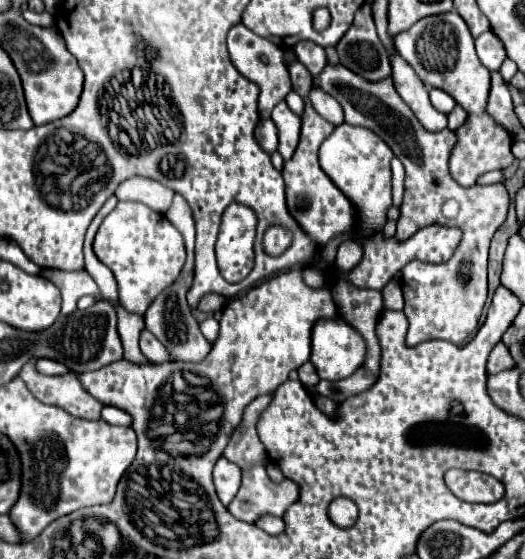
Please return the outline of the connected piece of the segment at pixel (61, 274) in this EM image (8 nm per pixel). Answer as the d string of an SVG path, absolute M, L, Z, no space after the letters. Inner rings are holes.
M43 269L41 275L43 278L51 280L61 290L61 296L63 296L61 314L74 312L76 302L81 298L81 294L91 294L97 302L103 300L97 284L93 282L93 278L85 270L69 272L57 269Z

